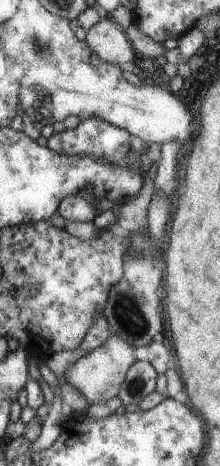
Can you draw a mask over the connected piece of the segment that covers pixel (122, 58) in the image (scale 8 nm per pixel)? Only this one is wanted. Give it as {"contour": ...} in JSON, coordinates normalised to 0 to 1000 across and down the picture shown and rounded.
{"contour":[[[468,36],[386,67],[386,90],[495,137],[591,142],[623,122],[559,62],[495,36]]]}

